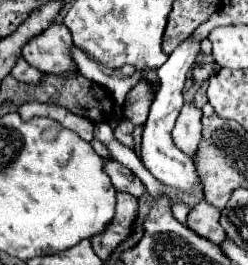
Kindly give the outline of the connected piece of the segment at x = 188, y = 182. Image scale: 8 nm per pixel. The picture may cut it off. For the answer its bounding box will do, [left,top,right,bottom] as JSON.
[140,37,200,191]

